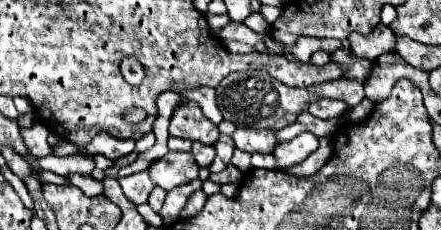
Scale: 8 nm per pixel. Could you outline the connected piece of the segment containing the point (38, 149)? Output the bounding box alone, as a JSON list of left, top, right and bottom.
[21,123,51,157]

